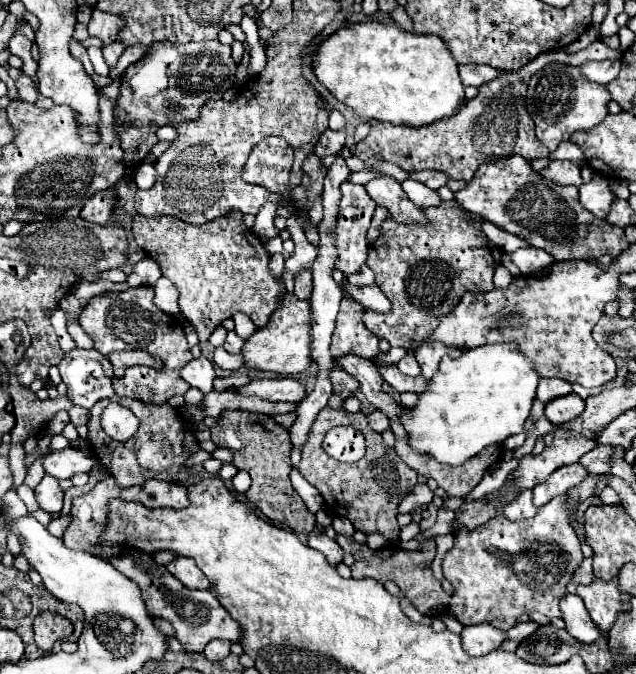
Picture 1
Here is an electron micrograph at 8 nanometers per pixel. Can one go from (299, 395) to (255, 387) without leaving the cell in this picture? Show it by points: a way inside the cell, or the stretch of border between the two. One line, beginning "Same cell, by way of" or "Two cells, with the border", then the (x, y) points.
Same cell, by way of (296, 389)

